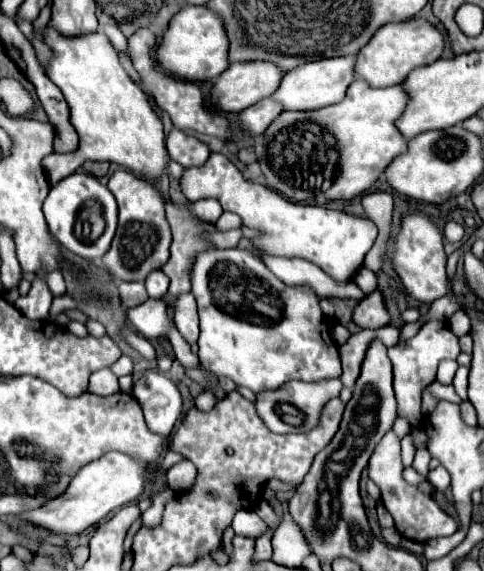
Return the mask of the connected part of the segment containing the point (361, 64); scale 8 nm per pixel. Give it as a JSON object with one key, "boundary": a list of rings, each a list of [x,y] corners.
{"boundary":[[[409,19],[401,23],[389,23],[377,29],[371,41],[357,53],[355,75],[365,79],[371,87],[401,85],[409,71],[421,65],[429,65],[441,57],[443,35],[425,19]]]}

